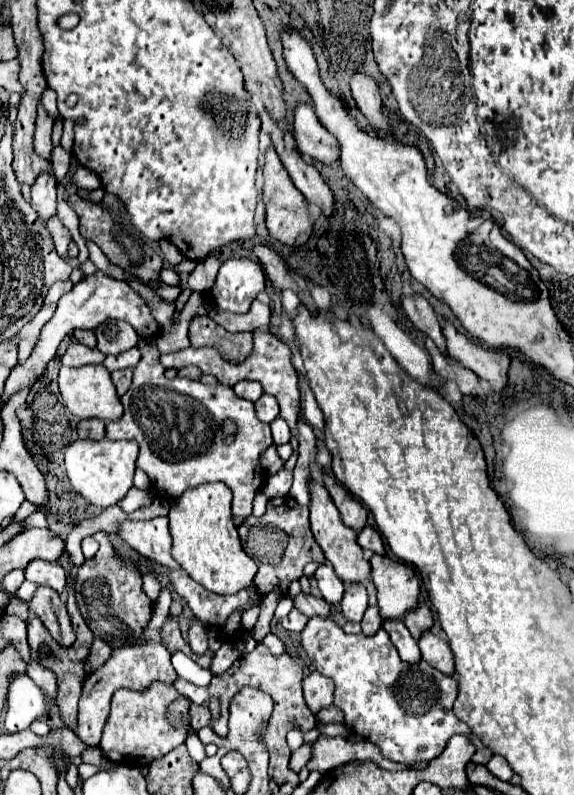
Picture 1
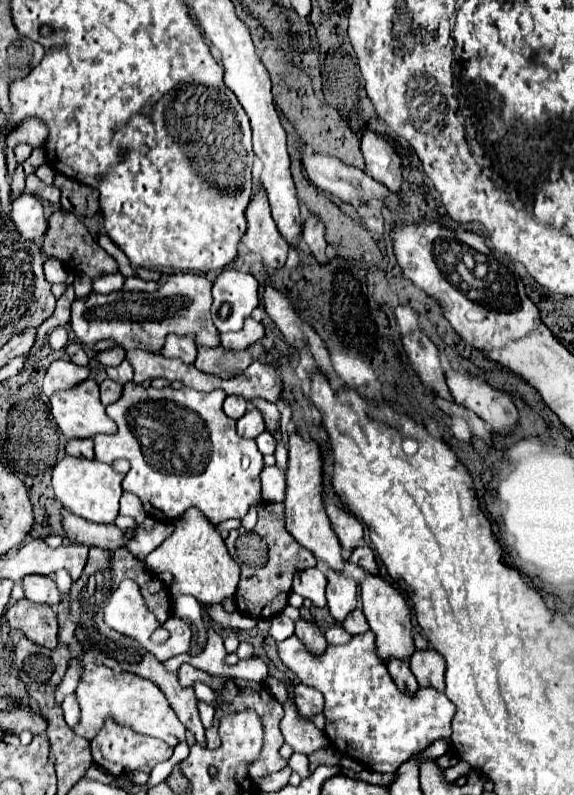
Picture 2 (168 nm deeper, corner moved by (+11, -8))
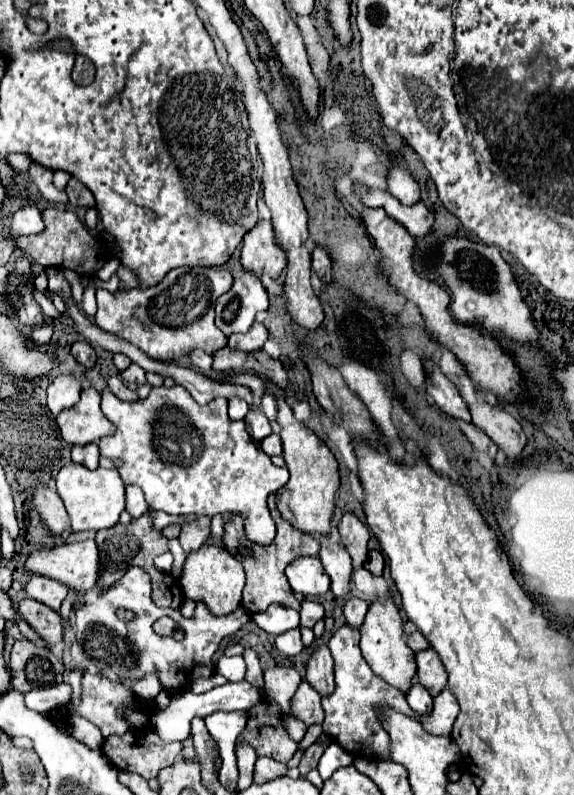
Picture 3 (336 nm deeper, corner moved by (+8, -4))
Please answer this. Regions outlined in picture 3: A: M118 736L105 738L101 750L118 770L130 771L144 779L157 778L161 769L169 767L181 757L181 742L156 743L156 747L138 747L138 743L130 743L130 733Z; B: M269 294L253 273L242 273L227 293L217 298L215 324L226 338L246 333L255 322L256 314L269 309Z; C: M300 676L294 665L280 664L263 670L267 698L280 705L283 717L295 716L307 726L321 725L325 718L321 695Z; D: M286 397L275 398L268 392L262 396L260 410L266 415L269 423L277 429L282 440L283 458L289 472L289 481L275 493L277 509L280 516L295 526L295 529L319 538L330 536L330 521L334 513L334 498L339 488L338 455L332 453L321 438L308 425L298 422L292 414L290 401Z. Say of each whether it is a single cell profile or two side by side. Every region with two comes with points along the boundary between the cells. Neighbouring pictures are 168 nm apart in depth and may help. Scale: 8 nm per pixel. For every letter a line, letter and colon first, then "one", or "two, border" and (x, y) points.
A: one
B: one
C: two, border (301, 680), (297, 689), (290, 697), (289, 709), (291, 715)
D: two, border (277, 399), (275, 401), (275, 423), (277, 429)

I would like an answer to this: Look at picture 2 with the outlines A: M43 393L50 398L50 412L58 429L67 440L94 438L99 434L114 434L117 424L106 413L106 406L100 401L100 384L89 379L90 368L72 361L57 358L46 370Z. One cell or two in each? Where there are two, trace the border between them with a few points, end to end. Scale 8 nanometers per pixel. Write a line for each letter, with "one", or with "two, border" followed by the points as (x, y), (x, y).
A: two, border (88, 378), (72, 387), (56, 391), (50, 397)

